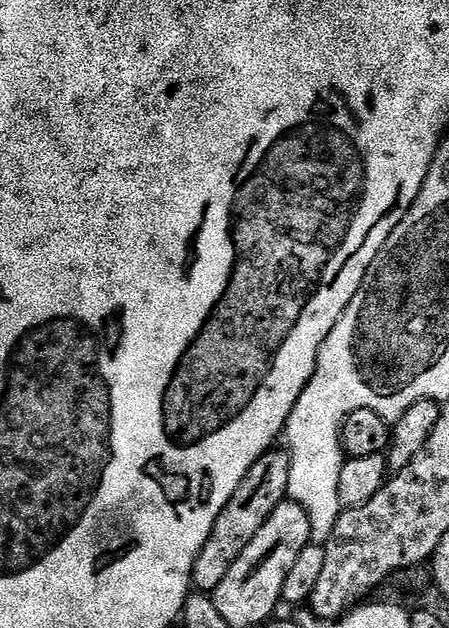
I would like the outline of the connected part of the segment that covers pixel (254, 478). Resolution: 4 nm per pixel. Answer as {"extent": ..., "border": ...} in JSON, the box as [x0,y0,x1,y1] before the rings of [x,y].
{"extent":[192,450,292,594],"border":[[[269,450],[258,458],[258,462],[254,462],[246,478],[242,478],[238,490],[234,490],[230,502],[226,502],[222,514],[218,514],[214,522],[214,530],[210,530],[210,538],[206,538],[206,546],[202,546],[202,554],[198,554],[194,562],[192,582],[197,593],[211,594],[218,587],[222,578],[226,578],[230,566],[234,566],[234,562],[242,554],[242,550],[250,546],[254,534],[262,530],[270,514],[274,514],[274,510],[288,496],[292,458],[287,451],[276,451]]]}

